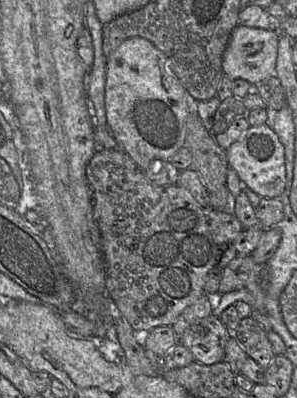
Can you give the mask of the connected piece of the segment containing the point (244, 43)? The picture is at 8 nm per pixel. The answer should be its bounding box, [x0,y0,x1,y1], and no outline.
[222,24,279,85]

